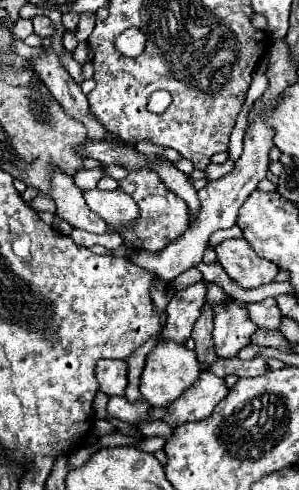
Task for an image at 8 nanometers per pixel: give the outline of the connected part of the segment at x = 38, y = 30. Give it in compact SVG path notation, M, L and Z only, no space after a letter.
M35 16L35 18L31 18L31 22L33 22L33 28L35 28L35 34L39 34L43 38L51 36L55 32L53 22L47 16Z

